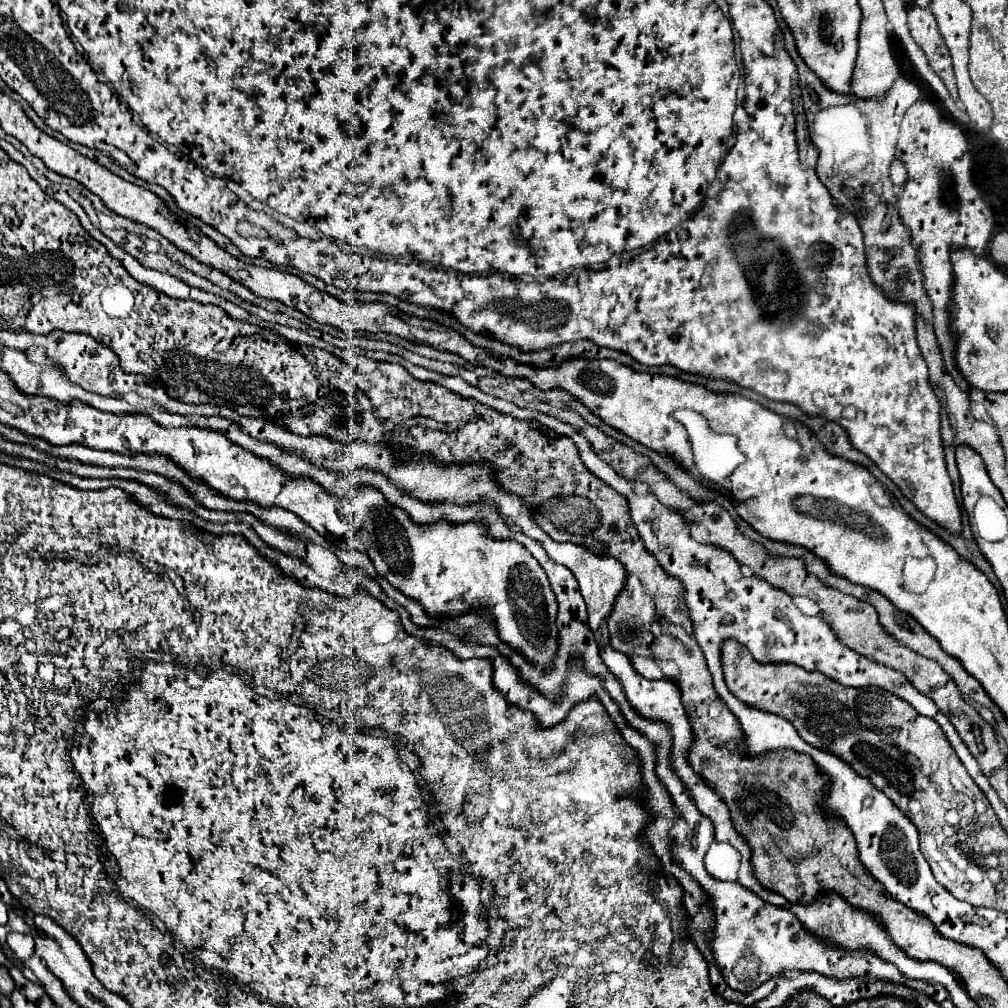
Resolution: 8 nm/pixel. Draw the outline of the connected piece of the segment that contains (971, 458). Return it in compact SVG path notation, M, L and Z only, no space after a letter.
M967 445L957 447L957 467L959 467L959 475L961 475L963 507L969 513L969 517L973 515L973 507L979 497L989 495L989 497L1001 499L1001 493L993 485L981 455L977 455L971 447L967 447Z

